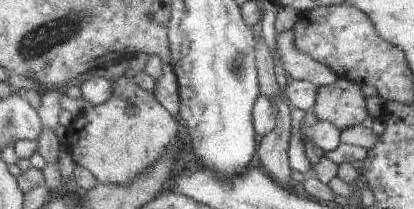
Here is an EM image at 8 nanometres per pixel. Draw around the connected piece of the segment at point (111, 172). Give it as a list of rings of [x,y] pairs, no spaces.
[[[121,75],[112,82],[115,85],[113,97],[107,103],[77,115],[73,125],[67,128],[65,143],[72,161],[88,169],[98,182],[129,185],[175,145],[179,123],[154,93],[141,89],[133,78]]]

